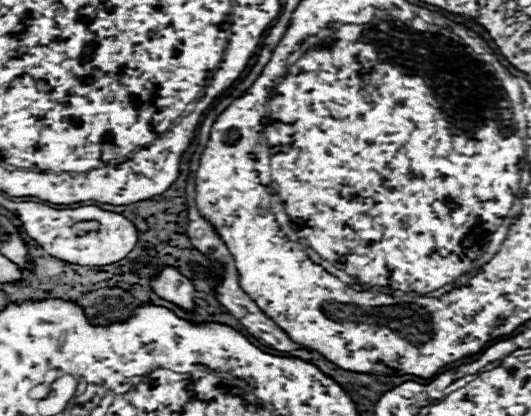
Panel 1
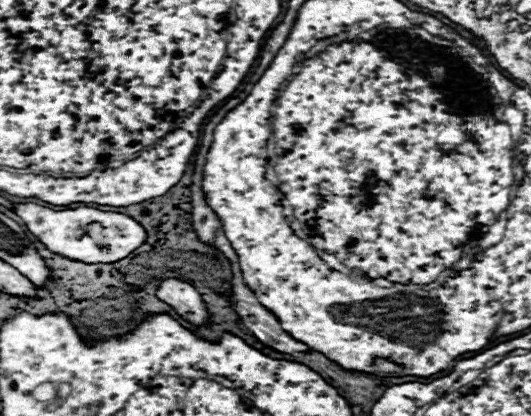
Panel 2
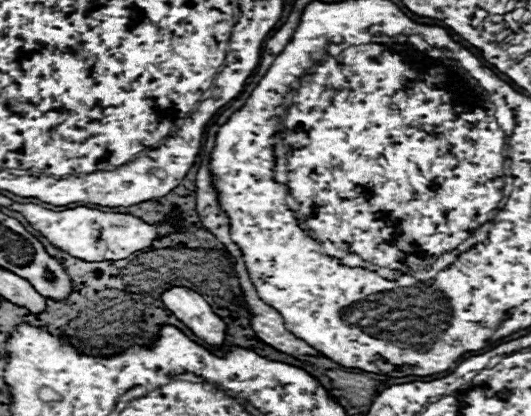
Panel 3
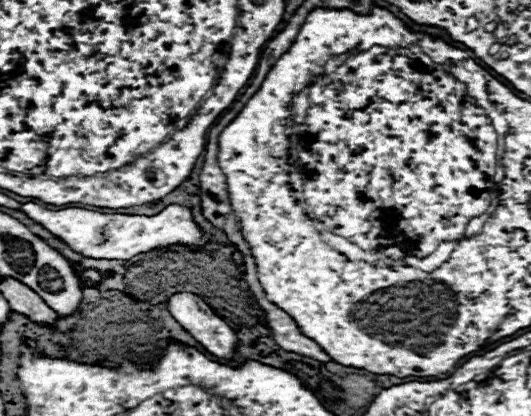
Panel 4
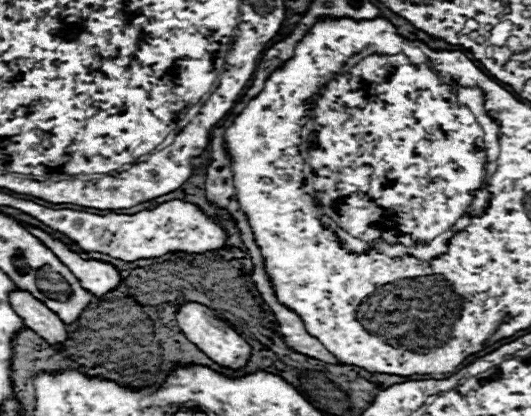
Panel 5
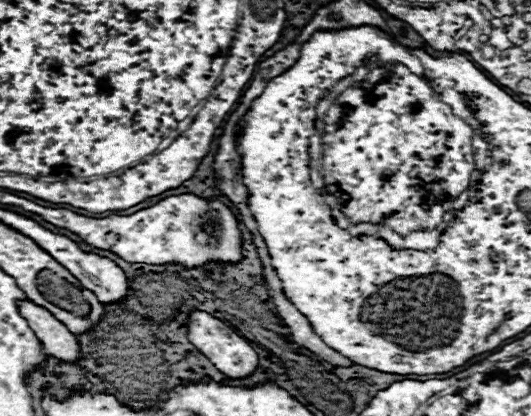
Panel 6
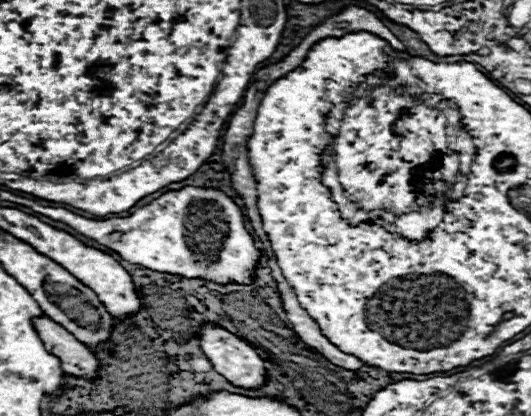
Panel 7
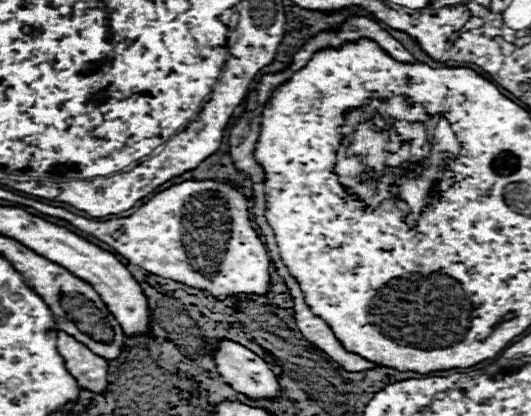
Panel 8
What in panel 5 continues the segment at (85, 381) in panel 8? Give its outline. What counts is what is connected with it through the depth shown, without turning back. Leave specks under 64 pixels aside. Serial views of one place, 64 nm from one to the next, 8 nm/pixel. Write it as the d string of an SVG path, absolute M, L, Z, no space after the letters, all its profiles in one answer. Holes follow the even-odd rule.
M16 286L16 290L10 292L8 296L12 302L12 308L16 310L16 314L20 314L26 326L38 332L50 346L58 346L60 342L66 340L64 322L52 310L48 310L42 302L38 302L32 294Z

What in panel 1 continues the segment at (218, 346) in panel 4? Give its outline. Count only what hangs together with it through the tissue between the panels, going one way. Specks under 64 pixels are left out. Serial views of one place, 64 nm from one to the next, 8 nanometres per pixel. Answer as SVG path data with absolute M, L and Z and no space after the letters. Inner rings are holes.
M162 266L160 270L156 270L156 274L150 278L150 286L164 300L174 302L184 310L194 308L196 290L192 282L186 276L182 276L174 266Z

